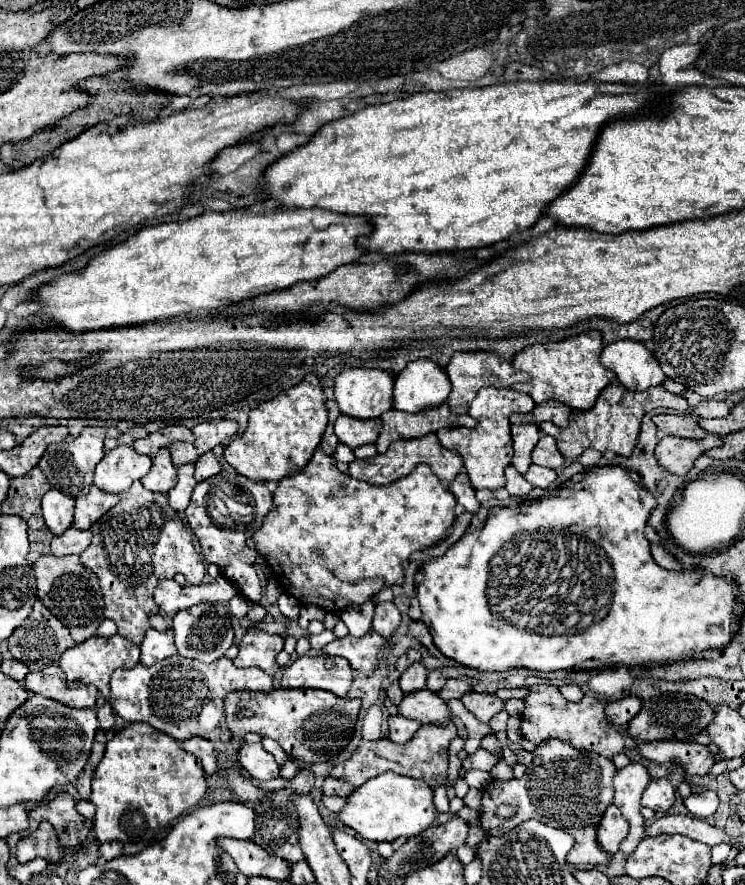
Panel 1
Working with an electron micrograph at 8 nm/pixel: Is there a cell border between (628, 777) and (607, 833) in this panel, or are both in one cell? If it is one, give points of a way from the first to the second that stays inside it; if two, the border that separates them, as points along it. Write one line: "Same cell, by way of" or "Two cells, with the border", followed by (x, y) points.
Two cells, with the border (613, 804), (620, 809), (622, 815), (629, 823), (629, 835), (620, 843), (619, 850)

